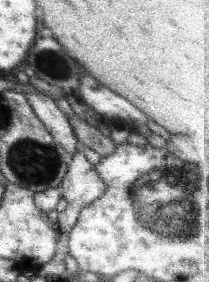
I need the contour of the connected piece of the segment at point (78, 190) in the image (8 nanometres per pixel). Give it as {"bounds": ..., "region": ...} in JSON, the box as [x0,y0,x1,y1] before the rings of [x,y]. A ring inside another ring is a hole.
{"bounds":[58,144,108,233],"region":[[[77,144],[67,174],[59,186],[62,198],[67,201],[66,210],[58,215],[58,229],[62,233],[71,233],[83,207],[97,201],[108,187],[97,174],[95,166],[89,163],[81,147]]]}

